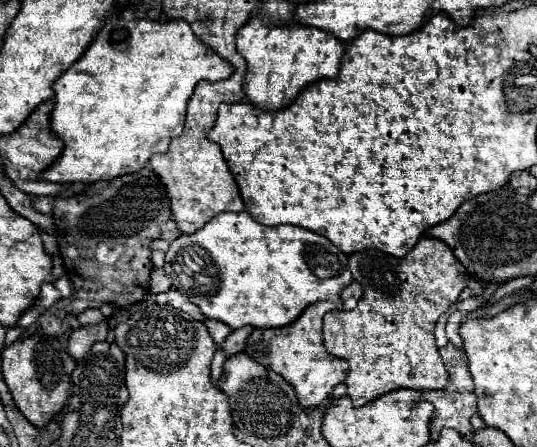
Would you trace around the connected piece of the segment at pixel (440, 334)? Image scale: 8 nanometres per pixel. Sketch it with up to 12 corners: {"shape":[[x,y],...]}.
{"shape":[[441,315],[435,326],[438,348],[447,345],[445,326],[448,316]]}

